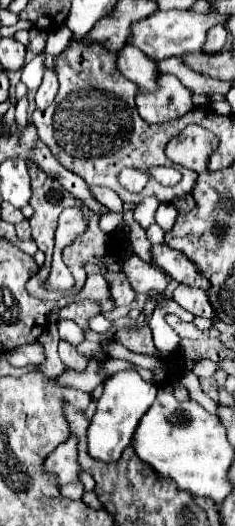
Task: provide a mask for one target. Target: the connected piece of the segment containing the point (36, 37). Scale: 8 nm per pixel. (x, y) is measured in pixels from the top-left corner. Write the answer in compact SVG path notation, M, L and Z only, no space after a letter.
M31 27L29 29L29 47L27 47L27 53L39 55L45 49L45 41L47 41L47 31Z

